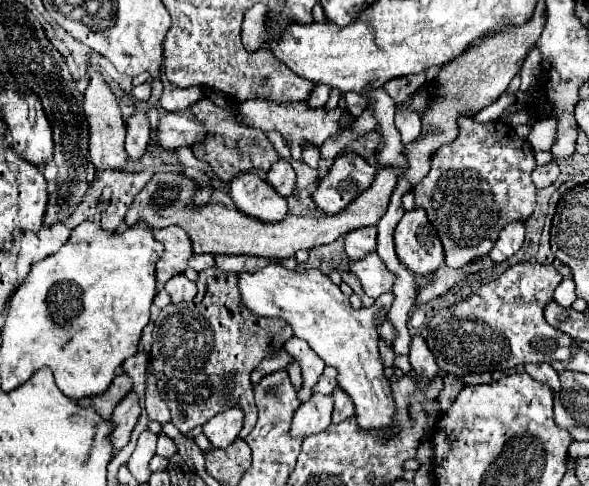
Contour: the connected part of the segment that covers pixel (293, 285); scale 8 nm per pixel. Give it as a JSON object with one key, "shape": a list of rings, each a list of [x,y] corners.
{"shape":[[[271,260],[271,264],[255,272],[239,272],[237,278],[241,300],[249,312],[257,316],[283,318],[293,328],[293,334],[303,338],[327,366],[337,368],[337,386],[353,398],[357,424],[361,428],[375,430],[391,426],[395,404],[389,380],[383,376],[383,362],[377,350],[379,334],[373,318],[379,308],[375,308],[375,304],[353,310],[349,298],[321,270],[289,270],[277,260]]]}

